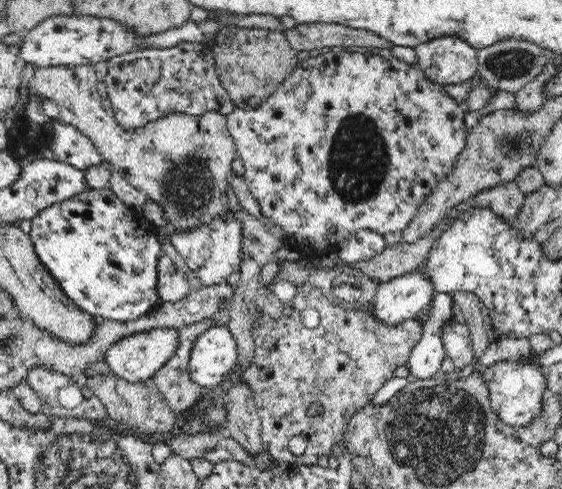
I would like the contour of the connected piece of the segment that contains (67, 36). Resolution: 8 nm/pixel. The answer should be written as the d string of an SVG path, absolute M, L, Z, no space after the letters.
M54 16L41 21L34 29L23 33L19 58L35 69L52 66L78 66L107 62L112 57L138 50L138 35L127 31L124 25L110 18L96 16Z

